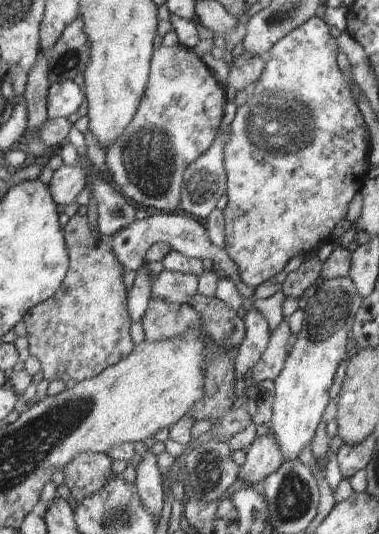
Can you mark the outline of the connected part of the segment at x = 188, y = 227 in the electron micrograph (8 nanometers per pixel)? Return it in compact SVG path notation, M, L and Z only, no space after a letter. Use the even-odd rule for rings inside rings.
M150 211L150 216L143 220L133 220L125 228L121 228L117 234L109 237L109 246L120 263L121 268L137 271L145 264L145 254L157 243L165 242L171 251L179 252L187 258L212 260L215 266L226 271L226 277L236 284L241 280L237 266L226 256L223 249L213 246L208 238L208 230L204 222L195 217L181 212L161 213Z

